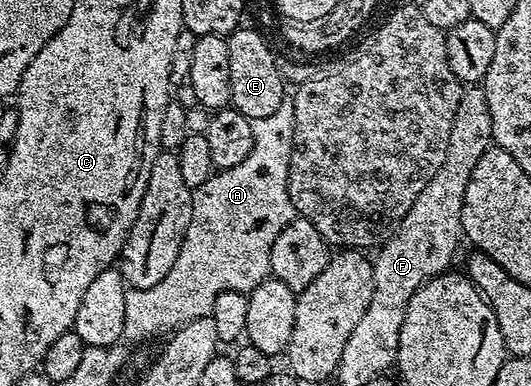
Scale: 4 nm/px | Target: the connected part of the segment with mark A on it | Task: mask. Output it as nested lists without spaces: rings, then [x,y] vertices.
[[[288,95],[264,119],[252,121],[252,151],[244,163],[215,172],[200,187],[192,190],[192,223],[188,223],[186,237],[182,240],[176,263],[156,283],[156,287],[130,289],[124,303],[124,337],[127,342],[142,341],[145,337],[169,334],[197,317],[209,317],[216,303],[216,295],[224,291],[250,294],[257,285],[271,276],[270,248],[284,227],[294,220],[294,204],[288,195],[288,171],[294,142],[294,99]]]

